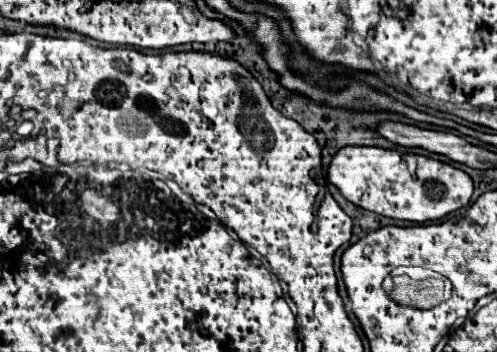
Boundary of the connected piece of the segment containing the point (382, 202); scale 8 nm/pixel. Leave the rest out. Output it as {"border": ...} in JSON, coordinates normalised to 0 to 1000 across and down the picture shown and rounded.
{"border":[[[686,420],[666,455],[662,517],[674,523],[702,574],[730,597],[839,636],[883,625],[940,585],[952,551],[952,517],[932,483],[859,443],[819,438],[815,455],[799,426],[775,420]]]}

